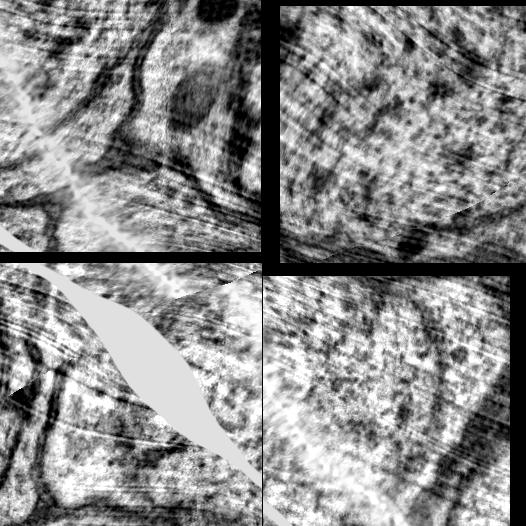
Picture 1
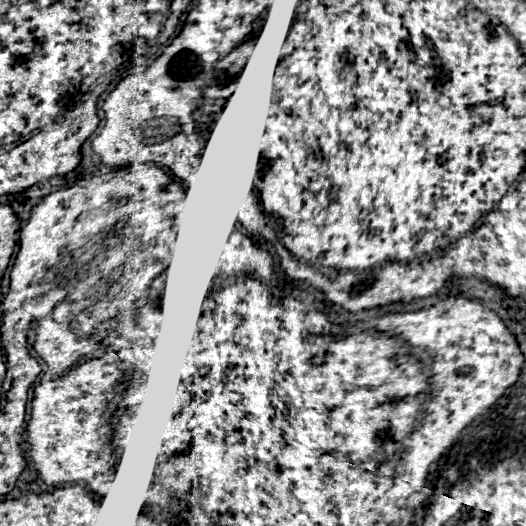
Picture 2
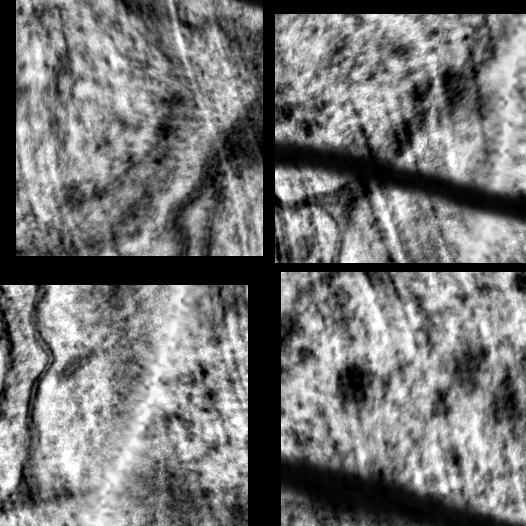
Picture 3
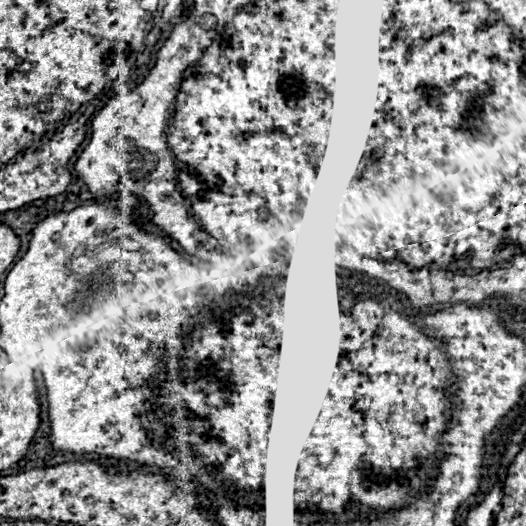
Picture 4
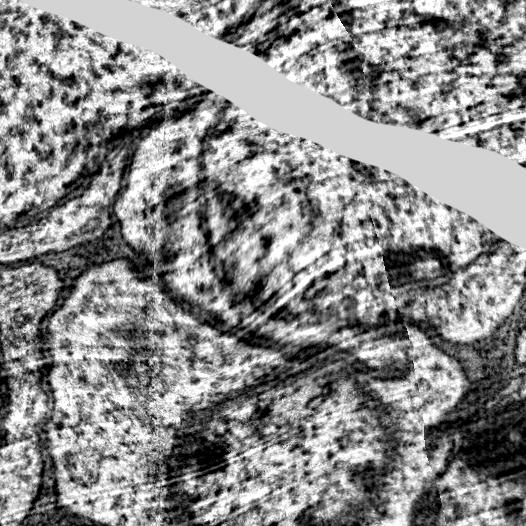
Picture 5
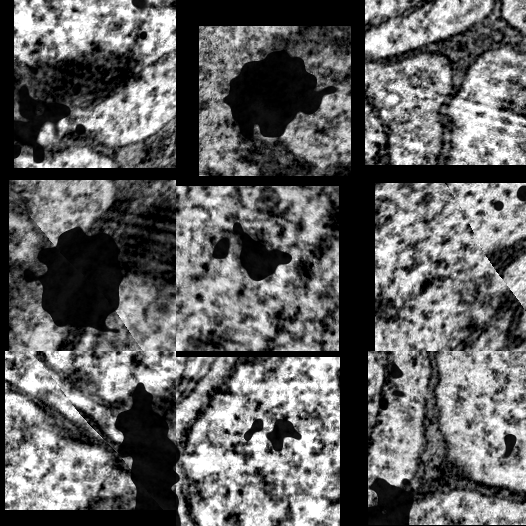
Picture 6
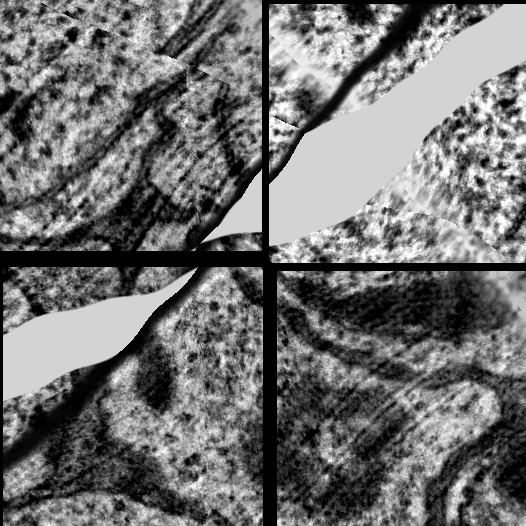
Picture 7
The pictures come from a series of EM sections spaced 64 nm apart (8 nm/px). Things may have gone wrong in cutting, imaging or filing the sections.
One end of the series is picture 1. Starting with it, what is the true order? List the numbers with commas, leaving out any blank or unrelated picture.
1, 2, 3, 4, 5, 6, 7

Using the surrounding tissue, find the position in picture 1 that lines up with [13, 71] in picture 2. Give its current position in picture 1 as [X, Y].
[54, 58]

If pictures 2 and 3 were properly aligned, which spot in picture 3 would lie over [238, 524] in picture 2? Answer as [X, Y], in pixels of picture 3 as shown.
[208, 504]

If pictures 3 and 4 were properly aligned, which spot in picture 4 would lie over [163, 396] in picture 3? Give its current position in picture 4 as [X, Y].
[183, 395]

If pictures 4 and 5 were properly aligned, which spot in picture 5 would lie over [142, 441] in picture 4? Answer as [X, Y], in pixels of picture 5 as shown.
[127, 515]

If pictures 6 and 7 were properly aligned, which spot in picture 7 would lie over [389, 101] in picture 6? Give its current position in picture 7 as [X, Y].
[50, 293]

